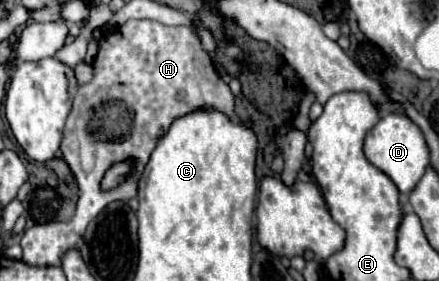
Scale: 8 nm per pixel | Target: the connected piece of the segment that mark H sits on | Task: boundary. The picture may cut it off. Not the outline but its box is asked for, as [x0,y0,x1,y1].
[21,19,237,265]

